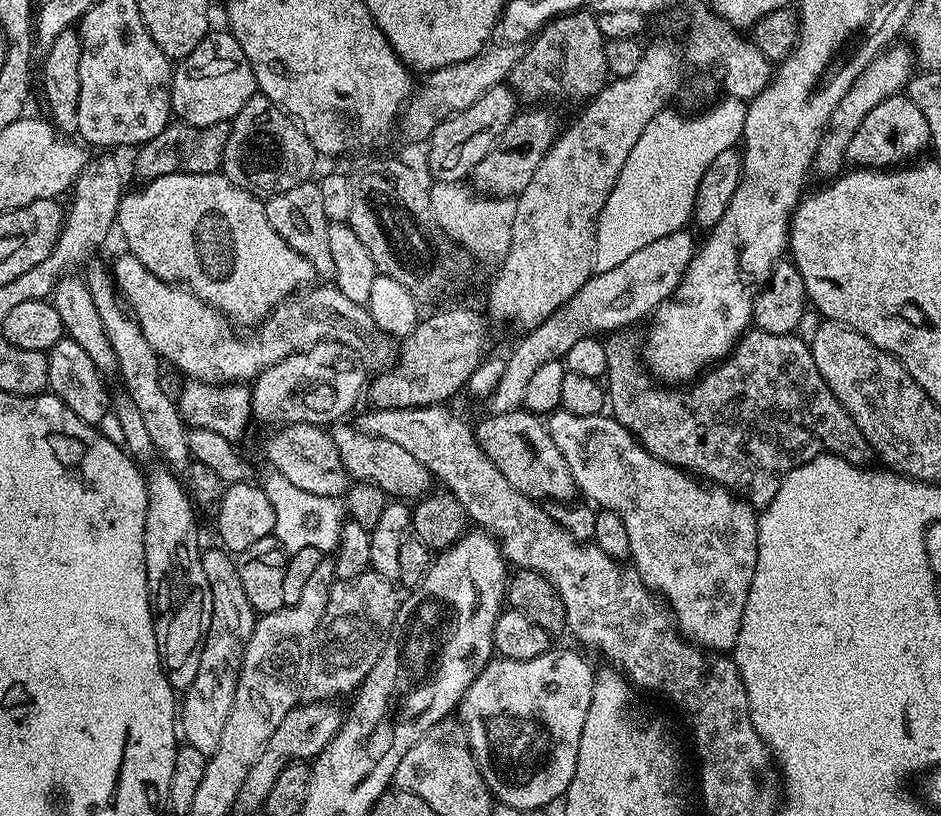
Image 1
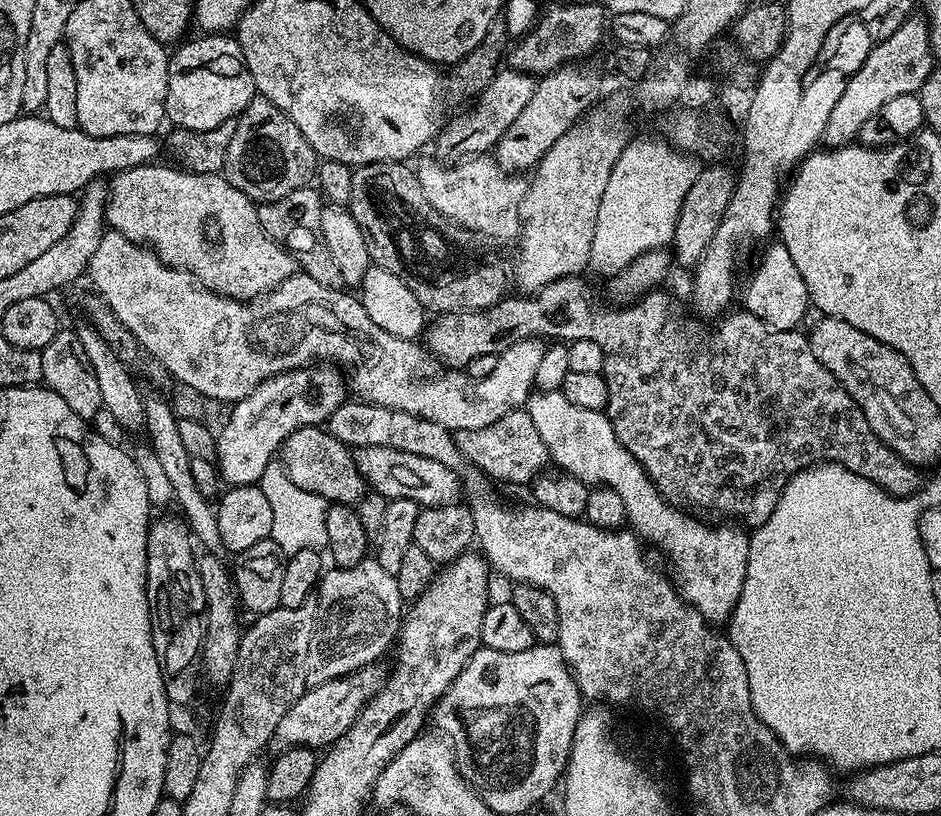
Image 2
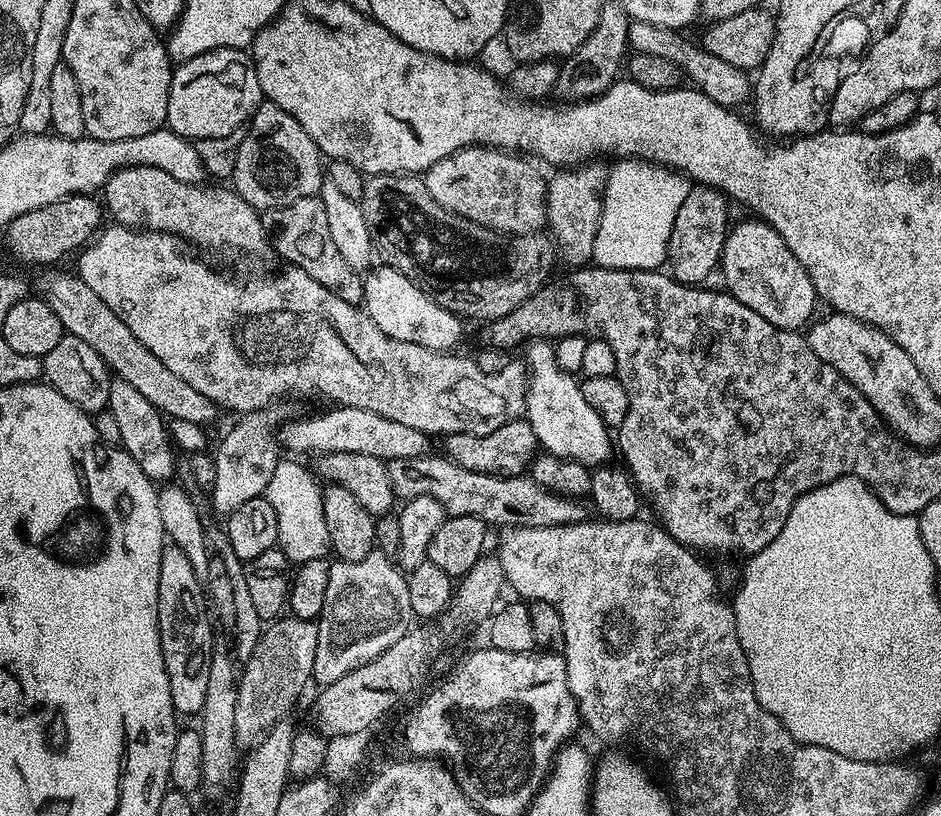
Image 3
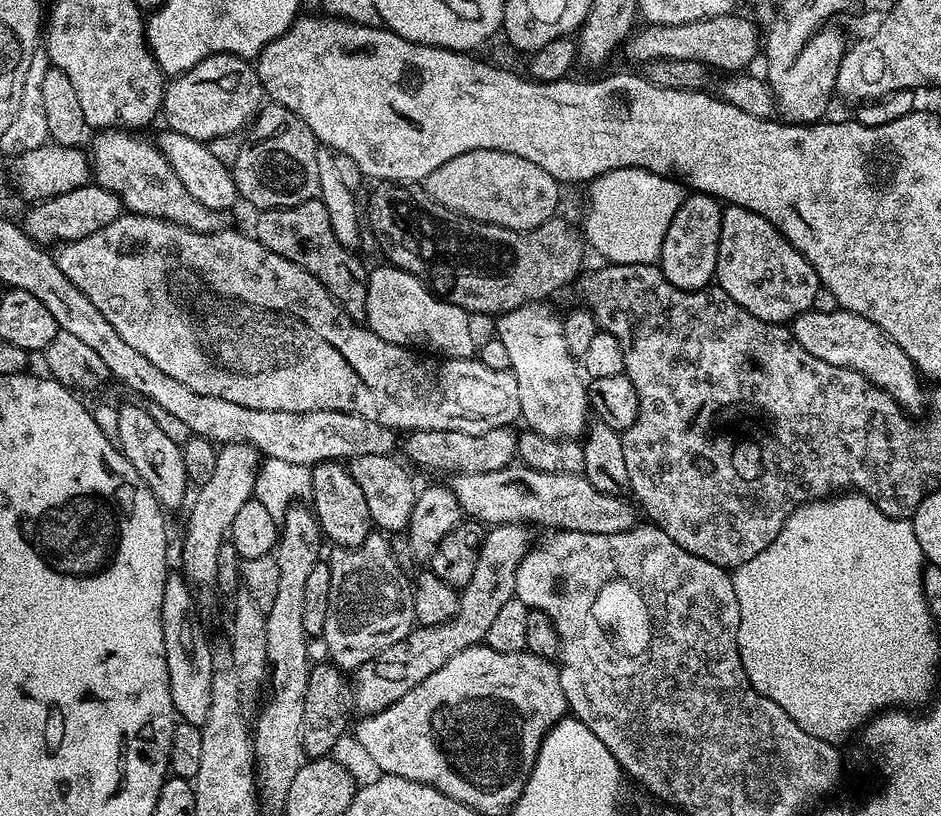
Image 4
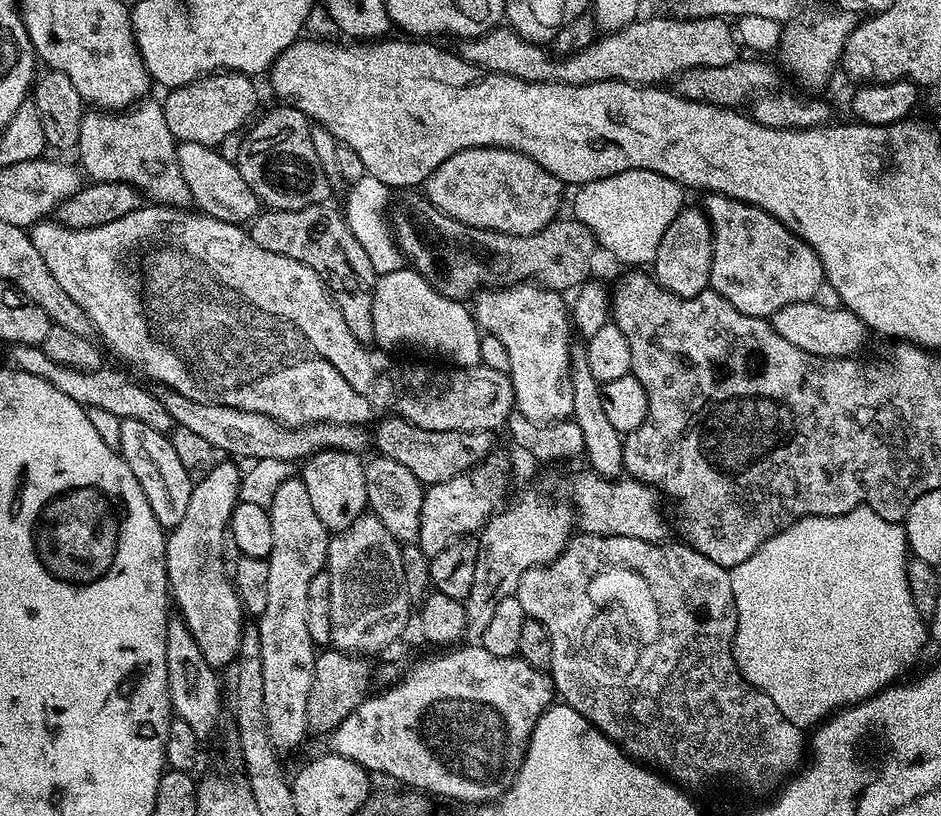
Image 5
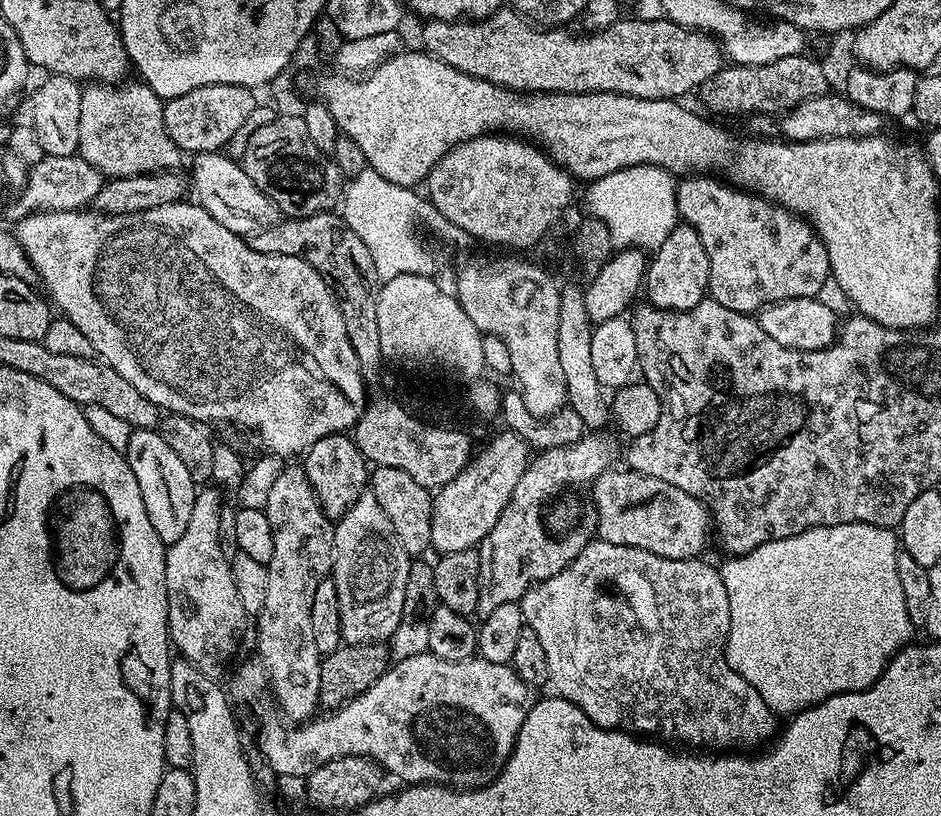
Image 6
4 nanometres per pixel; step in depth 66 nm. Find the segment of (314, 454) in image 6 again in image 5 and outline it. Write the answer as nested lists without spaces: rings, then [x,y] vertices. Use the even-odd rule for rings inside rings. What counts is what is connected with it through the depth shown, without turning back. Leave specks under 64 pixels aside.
[[[323,448],[320,452],[312,453],[303,461],[304,473],[302,473],[302,479],[310,494],[310,506],[314,506],[318,519],[322,522],[322,526],[328,528],[329,533],[345,532],[350,526],[354,526],[354,522],[359,516],[363,516],[369,511],[366,474],[364,473],[365,461],[360,459],[361,457],[355,452]]]

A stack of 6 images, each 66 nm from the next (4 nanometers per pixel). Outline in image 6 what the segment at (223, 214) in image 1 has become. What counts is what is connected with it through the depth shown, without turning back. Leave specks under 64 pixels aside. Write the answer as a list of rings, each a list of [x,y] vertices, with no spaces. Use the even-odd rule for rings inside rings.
[[[92,82],[82,91],[82,115],[78,118],[78,153],[106,178],[181,167],[180,147],[166,134],[164,101],[143,82]]]

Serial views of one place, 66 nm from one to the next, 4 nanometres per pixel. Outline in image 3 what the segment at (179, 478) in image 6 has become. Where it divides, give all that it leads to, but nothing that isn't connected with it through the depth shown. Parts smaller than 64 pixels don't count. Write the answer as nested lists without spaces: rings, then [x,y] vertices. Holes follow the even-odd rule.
[[[112,378],[107,383],[107,410],[114,416],[115,424],[119,427],[119,433],[121,434],[119,447],[128,452],[130,458],[134,458],[134,462],[138,462],[138,466],[142,466],[144,473],[153,482],[171,481],[173,449],[170,445],[165,417],[145,396],[138,394],[138,390],[134,390],[134,386],[130,386],[130,382]]]

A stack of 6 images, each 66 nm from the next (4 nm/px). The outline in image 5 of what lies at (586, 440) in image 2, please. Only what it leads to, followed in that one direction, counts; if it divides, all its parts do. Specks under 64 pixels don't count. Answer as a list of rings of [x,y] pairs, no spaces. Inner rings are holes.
[[[539,282],[512,284],[509,288],[490,288],[475,293],[470,304],[470,311],[476,317],[477,325],[487,335],[498,338],[510,354],[510,370],[514,394],[515,411],[521,412],[535,424],[552,424],[556,420],[566,420],[574,410],[574,390],[570,374],[570,308],[565,297],[553,288],[545,288]]]

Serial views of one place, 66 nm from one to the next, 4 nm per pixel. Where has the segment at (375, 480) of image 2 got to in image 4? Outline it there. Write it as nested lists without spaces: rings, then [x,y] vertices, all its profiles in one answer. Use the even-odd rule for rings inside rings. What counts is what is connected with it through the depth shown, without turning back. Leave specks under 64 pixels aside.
[[[513,462],[497,472],[457,472],[451,480],[452,493],[458,498],[463,515],[485,526],[541,524],[547,530],[561,532],[618,534],[637,523],[637,509],[628,505],[625,497],[602,494],[579,472],[546,474],[523,462]]]

